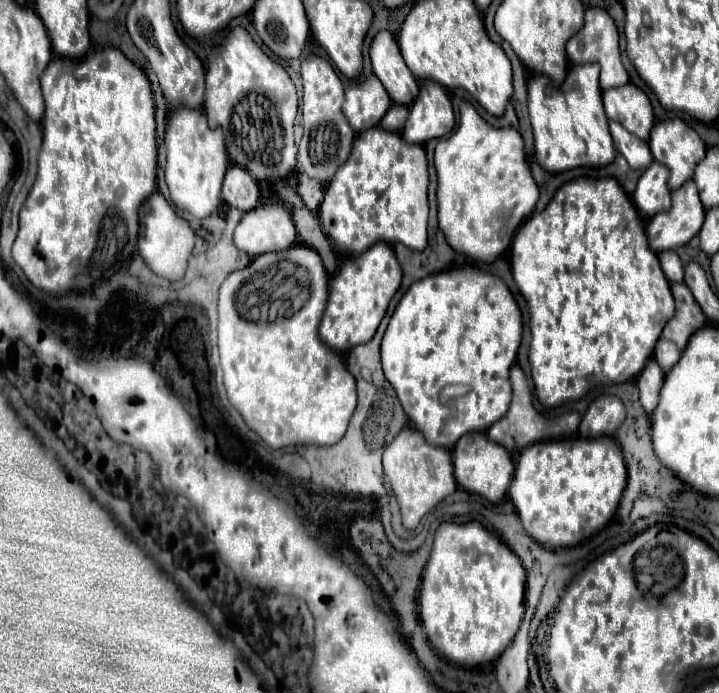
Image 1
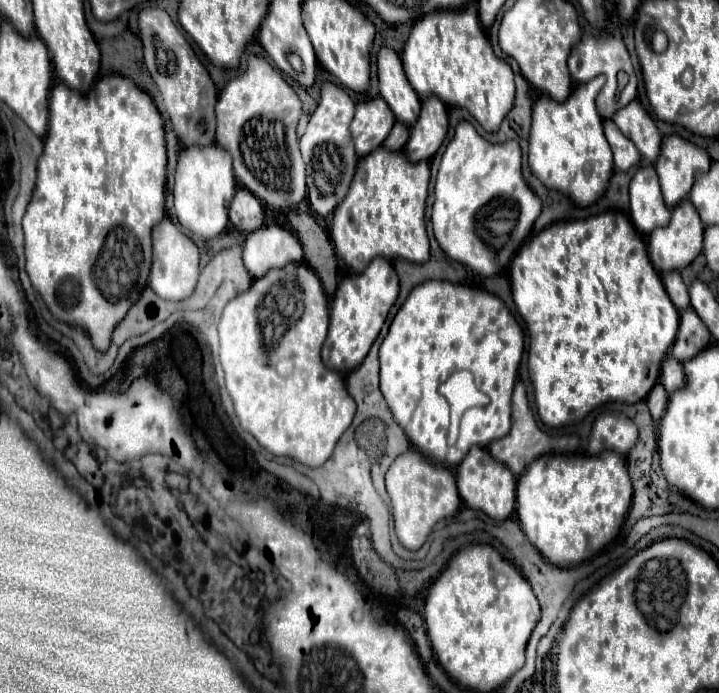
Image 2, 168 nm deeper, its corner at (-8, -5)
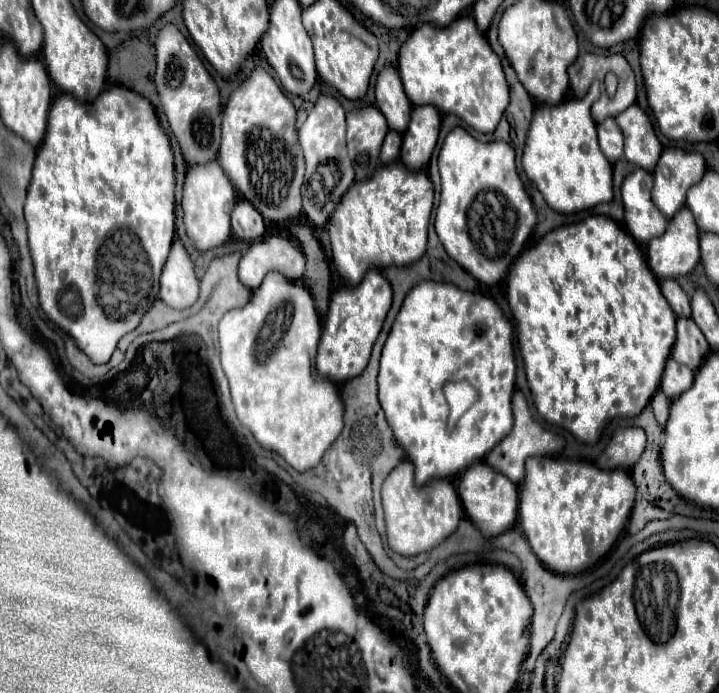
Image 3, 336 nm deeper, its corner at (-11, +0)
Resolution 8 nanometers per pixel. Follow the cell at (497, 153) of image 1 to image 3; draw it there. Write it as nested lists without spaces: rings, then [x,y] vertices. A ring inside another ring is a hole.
[[[456,127],[452,129],[438,155],[438,169],[440,169],[440,205],[436,213],[436,233],[446,249],[446,253],[474,279],[496,285],[502,281],[508,273],[508,267],[514,263],[514,259],[522,253],[530,233],[536,227],[536,211],[534,205],[524,191],[524,185],[516,173],[514,163],[514,149],[506,141],[492,141],[482,143],[474,139],[466,129]]]

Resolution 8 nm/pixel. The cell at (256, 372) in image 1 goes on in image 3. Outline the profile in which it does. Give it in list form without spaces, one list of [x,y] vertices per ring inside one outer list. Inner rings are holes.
[[[276,273],[266,275],[246,307],[232,309],[220,319],[218,333],[222,369],[230,383],[238,421],[252,431],[264,449],[276,451],[292,469],[300,473],[314,469],[326,449],[342,433],[344,407],[338,387],[328,379],[320,379],[314,369],[320,319],[312,305],[310,291],[296,283],[284,283]],[[280,307],[292,307],[288,327],[284,327],[280,335],[270,327],[268,337],[268,331],[264,331],[268,319],[272,319]]]

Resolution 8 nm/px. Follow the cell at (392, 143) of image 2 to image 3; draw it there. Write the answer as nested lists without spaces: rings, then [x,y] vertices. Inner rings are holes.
[[[390,131],[382,143],[382,151],[380,151],[380,161],[382,165],[388,165],[392,161],[396,161],[398,153],[400,153],[400,143],[402,143],[402,135],[396,131]]]

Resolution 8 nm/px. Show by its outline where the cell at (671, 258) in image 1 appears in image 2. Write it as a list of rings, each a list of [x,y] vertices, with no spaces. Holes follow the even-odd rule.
[[[677,270],[673,272],[663,272],[661,274],[663,278],[663,284],[665,284],[665,290],[671,298],[671,302],[681,310],[681,308],[687,308],[689,306],[689,294],[687,294],[687,286],[683,284],[681,280],[681,274]]]

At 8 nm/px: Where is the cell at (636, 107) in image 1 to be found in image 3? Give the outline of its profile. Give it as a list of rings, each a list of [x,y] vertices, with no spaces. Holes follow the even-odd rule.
[[[632,105],[620,115],[616,115],[616,123],[624,135],[626,161],[652,173],[660,159],[662,145],[654,133],[648,115],[638,105]]]

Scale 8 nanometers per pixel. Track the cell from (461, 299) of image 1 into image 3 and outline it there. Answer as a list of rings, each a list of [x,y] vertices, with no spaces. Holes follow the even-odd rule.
[[[422,281],[420,285],[416,285],[404,299],[402,309],[390,329],[388,341],[382,349],[382,359],[380,359],[380,373],[378,373],[378,401],[382,405],[382,411],[386,415],[386,421],[390,425],[390,429],[394,431],[396,441],[400,443],[400,447],[406,453],[406,459],[414,465],[414,483],[418,487],[428,485],[432,479],[452,479],[454,475],[464,473],[472,463],[482,461],[488,451],[492,451],[492,447],[504,437],[508,435],[508,431],[512,429],[512,395],[514,395],[514,377],[516,377],[516,363],[514,363],[514,343],[512,343],[512,323],[508,321],[508,317],[504,317],[504,311],[496,305],[494,299],[480,295],[480,293],[470,293],[470,291],[462,291],[452,283],[438,283],[438,281]],[[448,381],[468,381],[478,393],[480,399],[476,401],[461,417],[466,420],[459,420],[456,427],[448,433],[448,405],[444,405],[444,385]]]

